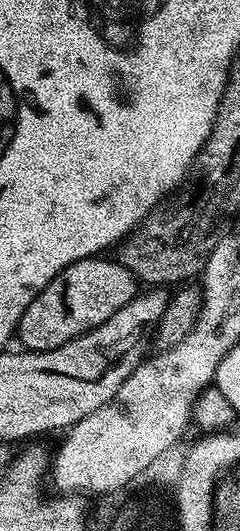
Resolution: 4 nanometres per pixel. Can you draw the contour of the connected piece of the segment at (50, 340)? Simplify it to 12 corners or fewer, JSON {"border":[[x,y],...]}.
{"border":[[116,259],[71,263],[23,311],[38,353],[99,327],[139,292]]}

